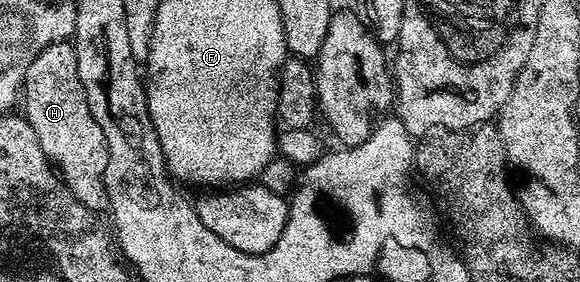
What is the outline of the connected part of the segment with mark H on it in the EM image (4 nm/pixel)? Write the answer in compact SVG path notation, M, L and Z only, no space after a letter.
M70 41L50 45L32 61L26 72L26 78L22 81L20 101L21 104L26 104L24 116L27 123L31 125L44 155L57 170L67 191L80 204L87 206L93 203L92 201L97 197L99 200L104 193L102 180L106 170L106 140L100 127L92 119L92 111L88 107L85 95L82 94L82 84L78 78L78 68L76 67L76 51Z

